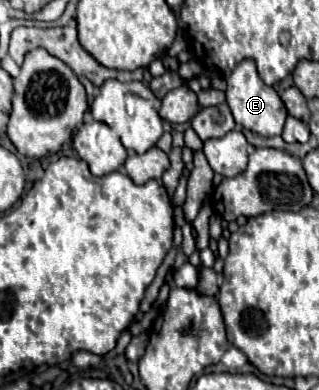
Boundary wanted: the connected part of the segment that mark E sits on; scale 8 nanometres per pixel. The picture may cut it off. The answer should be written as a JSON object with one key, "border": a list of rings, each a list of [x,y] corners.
{"border":[[[241,60],[233,72],[227,76],[227,104],[233,112],[237,124],[245,126],[247,130],[257,132],[259,136],[279,136],[287,118],[285,104],[281,102],[279,94],[273,86],[267,86],[259,74],[253,60]]]}

